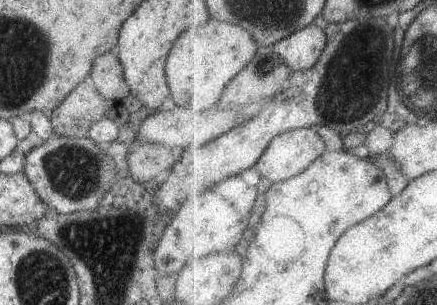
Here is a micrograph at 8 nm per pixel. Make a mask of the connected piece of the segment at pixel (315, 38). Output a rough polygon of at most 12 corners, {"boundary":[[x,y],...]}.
{"boundary":[[312,24],[275,49],[295,72],[316,66],[329,42]]}

